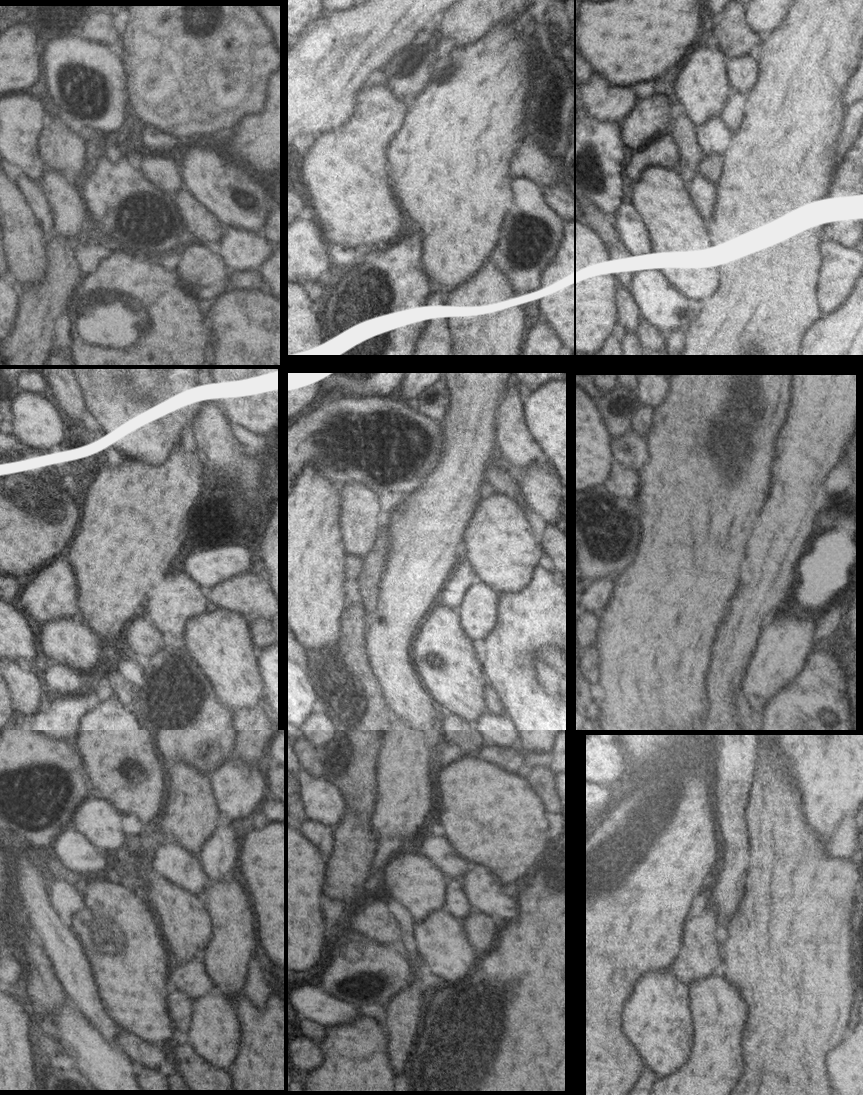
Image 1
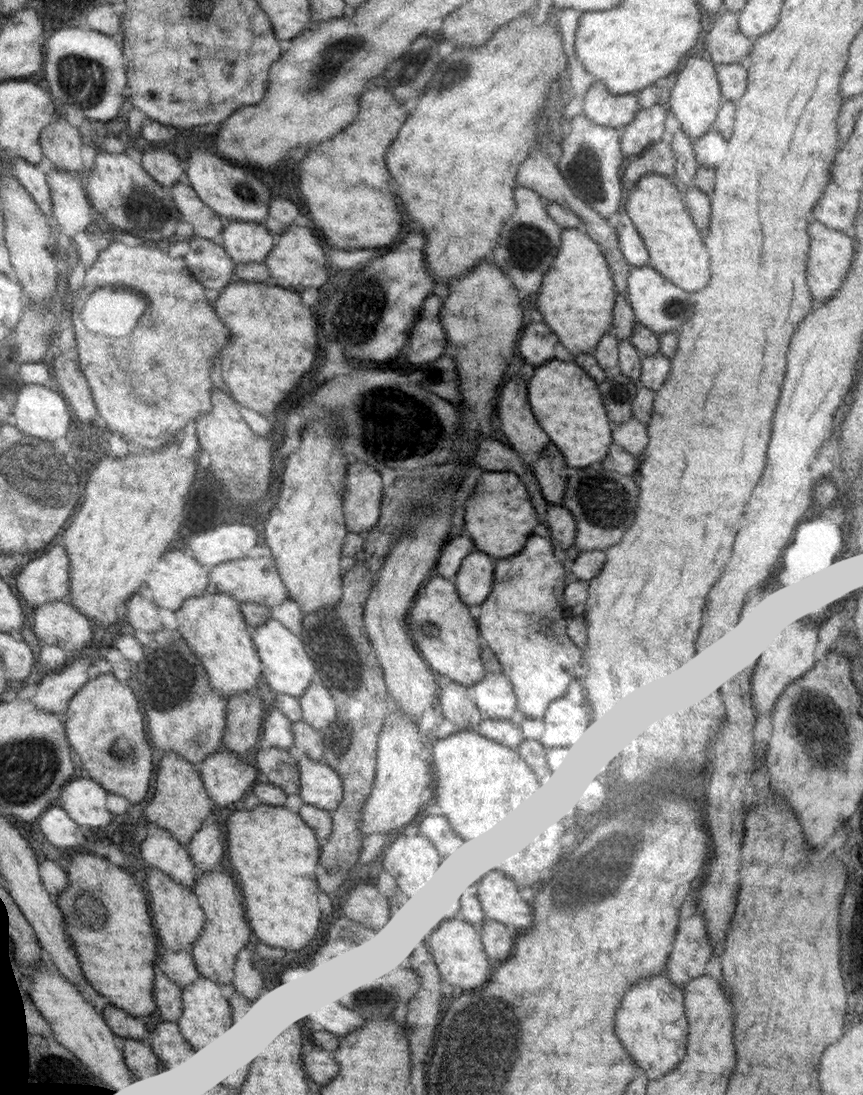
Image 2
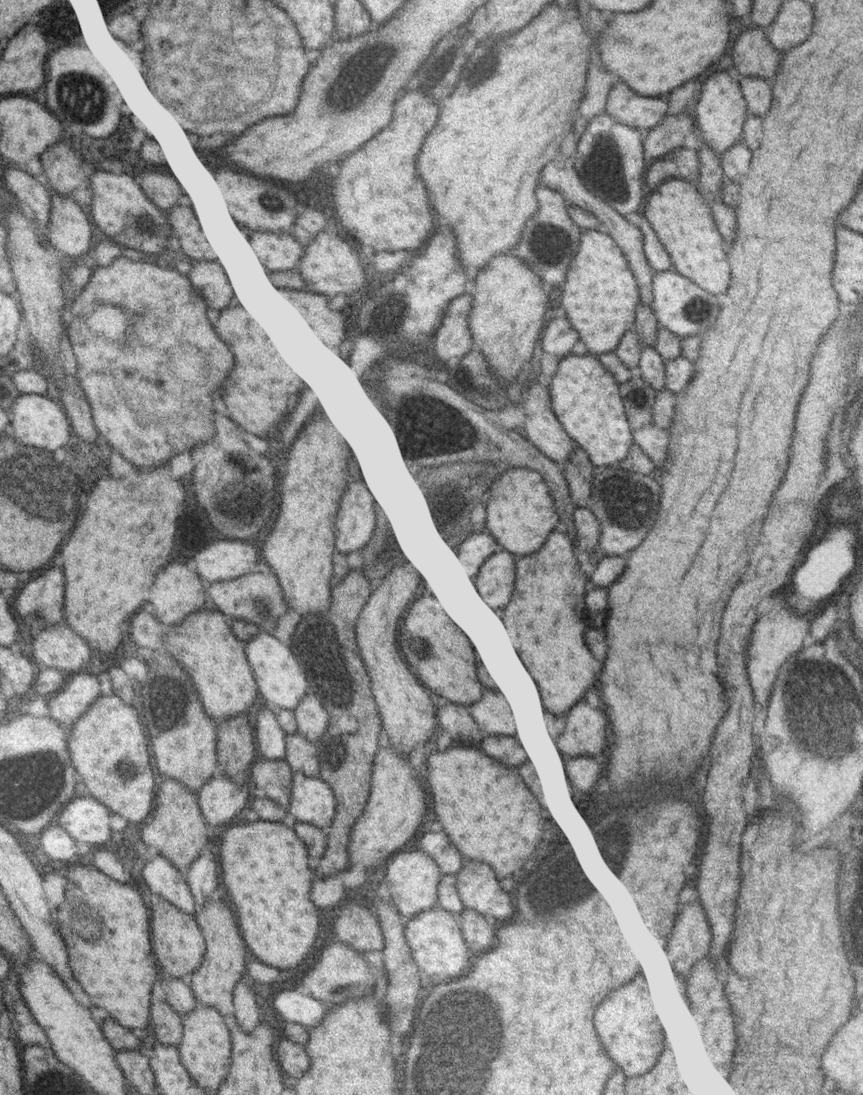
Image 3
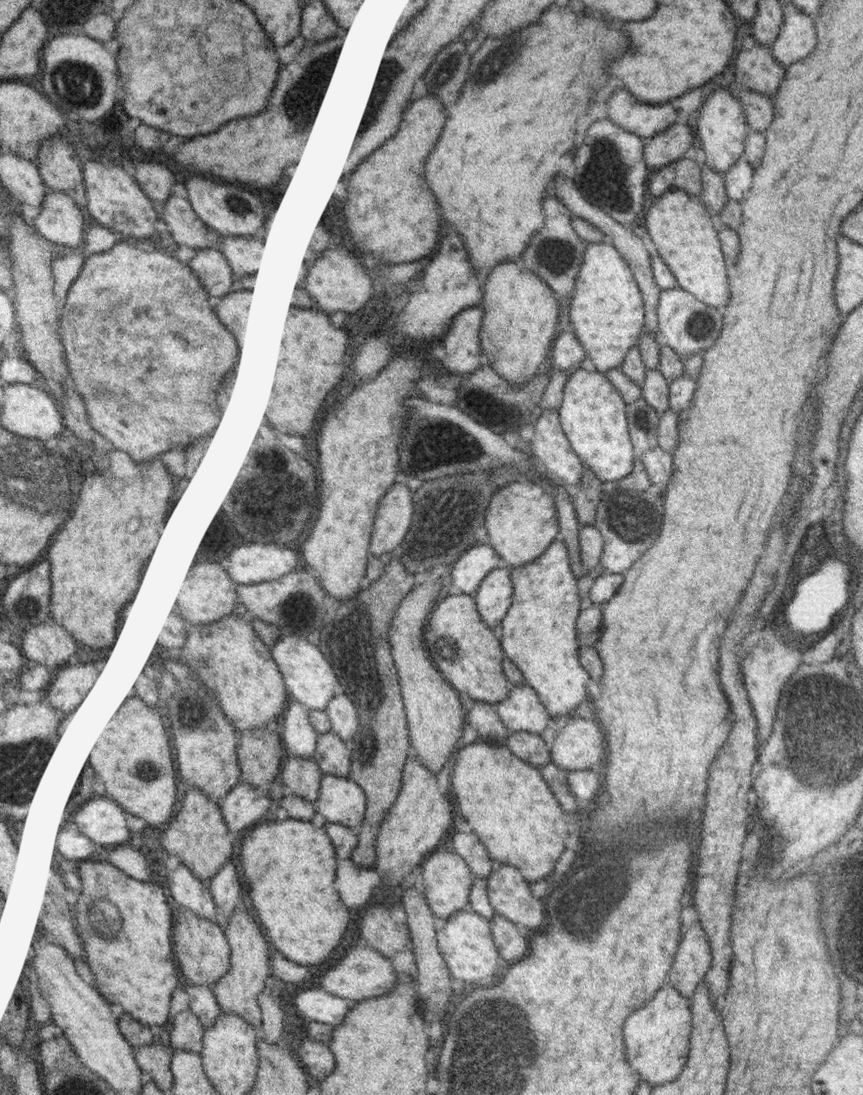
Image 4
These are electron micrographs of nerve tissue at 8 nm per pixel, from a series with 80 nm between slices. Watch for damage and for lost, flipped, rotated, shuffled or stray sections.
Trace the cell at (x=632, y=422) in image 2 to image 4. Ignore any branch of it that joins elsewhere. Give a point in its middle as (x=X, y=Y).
(x=659, y=464)

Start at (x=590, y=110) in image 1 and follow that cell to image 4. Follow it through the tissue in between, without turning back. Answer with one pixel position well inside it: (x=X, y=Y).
(x=627, y=111)

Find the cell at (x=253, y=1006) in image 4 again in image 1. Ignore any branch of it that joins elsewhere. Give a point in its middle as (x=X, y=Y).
(x=226, y=959)

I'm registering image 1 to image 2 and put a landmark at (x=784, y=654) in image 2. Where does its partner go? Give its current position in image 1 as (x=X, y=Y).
(x=769, y=662)

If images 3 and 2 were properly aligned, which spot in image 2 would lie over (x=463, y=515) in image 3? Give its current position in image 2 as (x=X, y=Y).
(x=440, y=514)

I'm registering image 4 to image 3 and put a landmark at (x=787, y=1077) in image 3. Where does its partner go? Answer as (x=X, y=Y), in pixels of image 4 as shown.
(x=780, y=1092)

